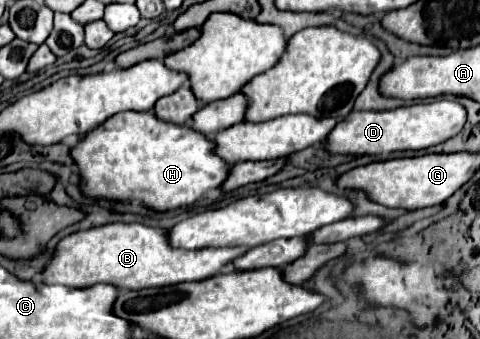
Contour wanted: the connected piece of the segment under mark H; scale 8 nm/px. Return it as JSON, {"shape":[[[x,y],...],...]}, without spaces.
{"shape":[[[121,112],[97,126],[71,150],[81,172],[81,188],[91,198],[143,200],[153,210],[195,204],[205,192],[223,186],[231,164],[215,154],[215,140],[187,124],[169,124],[149,112]]]}

